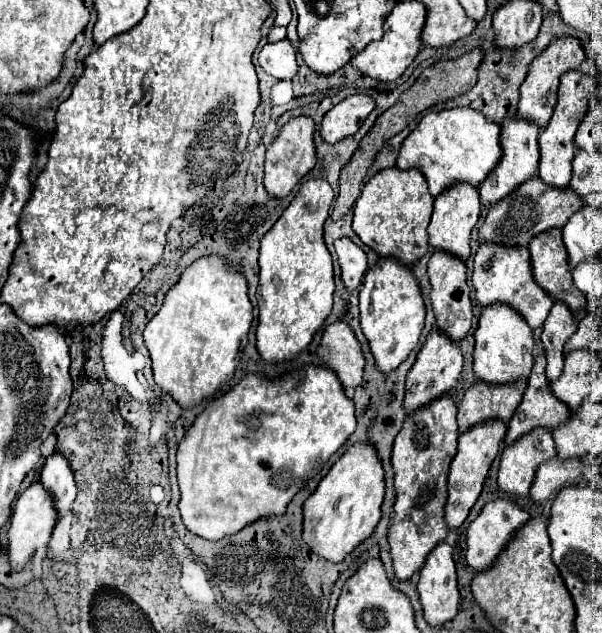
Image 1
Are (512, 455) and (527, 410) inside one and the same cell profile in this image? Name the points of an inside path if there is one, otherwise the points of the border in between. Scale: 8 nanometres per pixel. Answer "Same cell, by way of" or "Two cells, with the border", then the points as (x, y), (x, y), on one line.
Two cells, with the border (503, 444), (513, 445), (520, 437), (524, 437), (525, 434), (532, 432), (539, 426), (544, 426), (546, 427), (546, 429), (551, 429), (552, 431)

